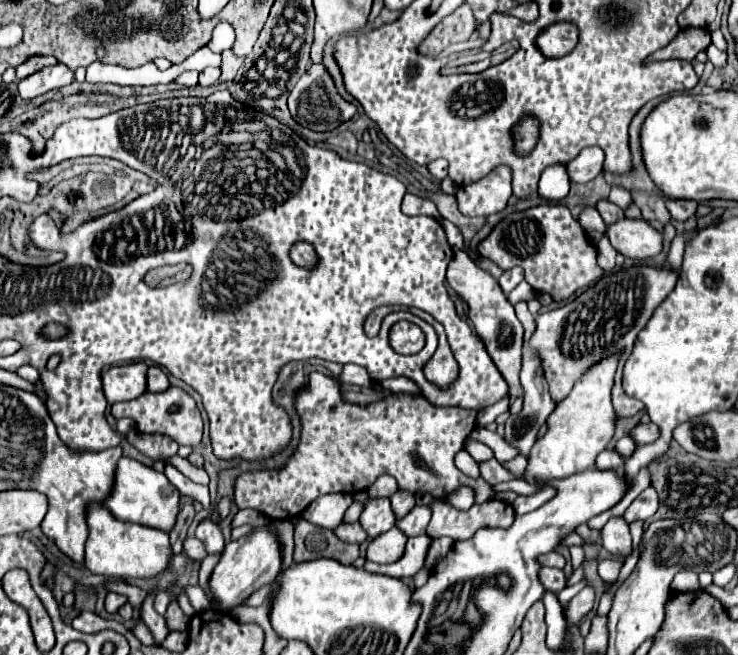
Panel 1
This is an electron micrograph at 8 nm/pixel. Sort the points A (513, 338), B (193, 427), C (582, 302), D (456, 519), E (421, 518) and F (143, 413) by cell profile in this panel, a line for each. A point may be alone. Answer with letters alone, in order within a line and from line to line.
A
B F
C
D
E

